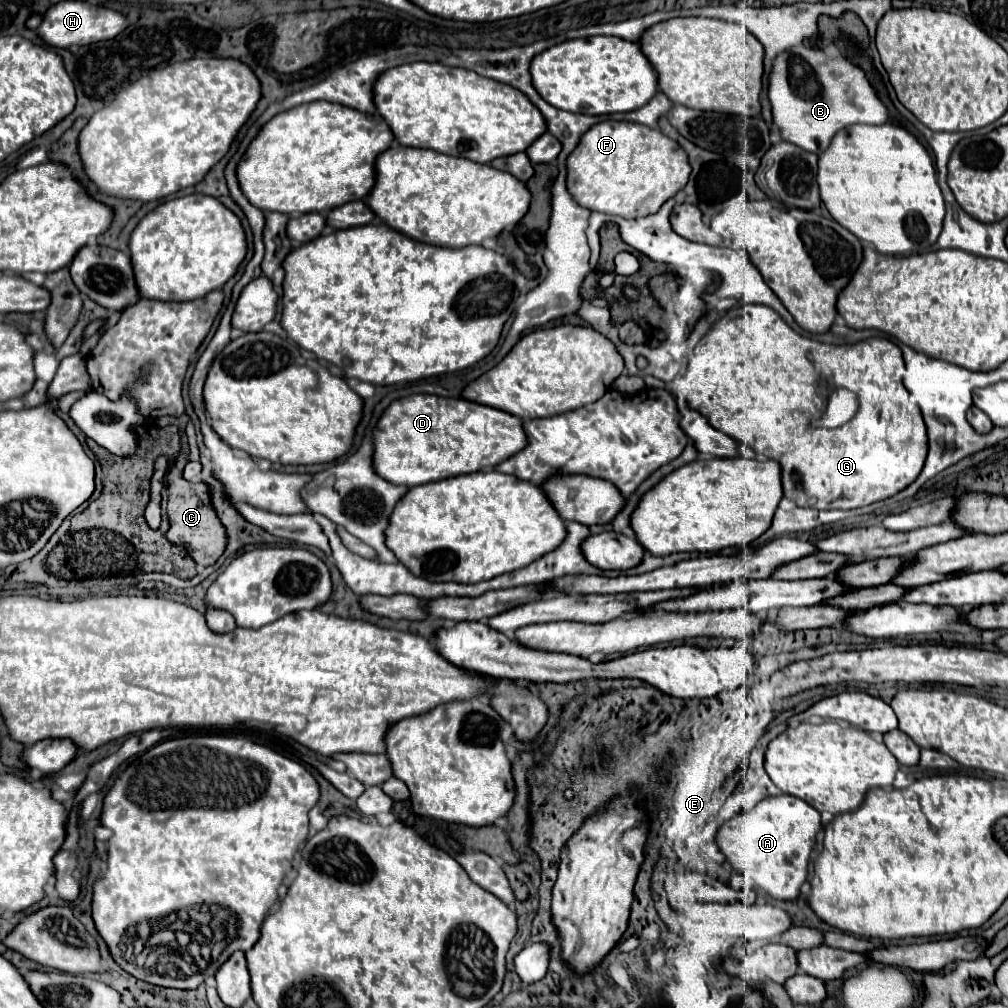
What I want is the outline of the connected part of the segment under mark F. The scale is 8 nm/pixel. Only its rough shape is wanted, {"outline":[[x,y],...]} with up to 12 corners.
{"outline":[[609,119],[567,157],[589,211],[645,217],[691,167],[659,129]]}

